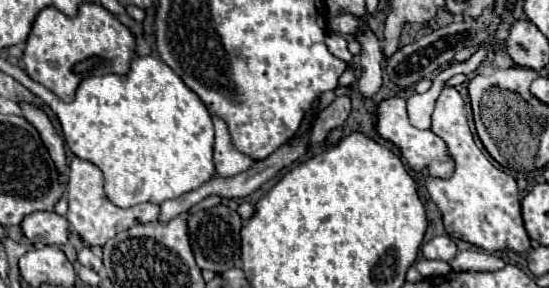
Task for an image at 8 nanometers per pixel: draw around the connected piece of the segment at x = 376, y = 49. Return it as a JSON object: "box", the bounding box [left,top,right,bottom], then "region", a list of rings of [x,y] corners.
{"box":[354,25,384,99],"region":[[[368,25],[356,31],[354,37],[362,47],[362,53],[360,53],[362,75],[358,79],[358,87],[360,87],[360,93],[370,99],[378,93],[382,85],[382,57],[384,57],[382,47],[376,33]]]}

